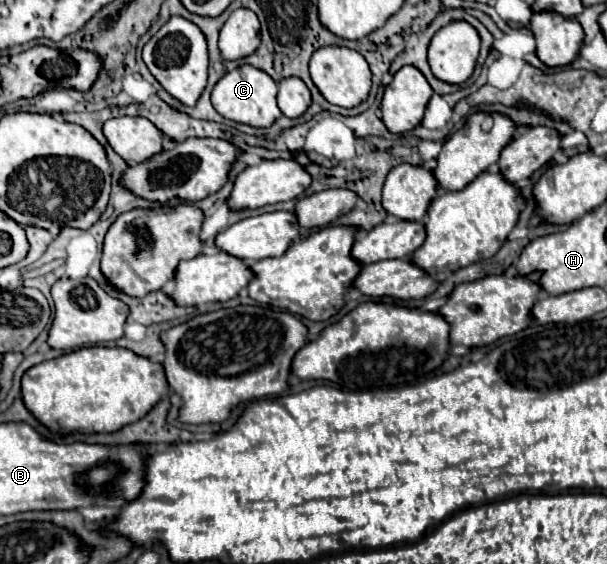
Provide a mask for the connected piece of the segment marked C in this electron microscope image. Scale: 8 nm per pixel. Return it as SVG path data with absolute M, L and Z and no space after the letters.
M243 64L231 72L227 72L213 88L211 92L211 102L219 114L225 118L251 124L251 126L271 126L275 118L281 116L281 110L277 106L277 84L275 80L265 74L263 70L257 70L255 66Z

